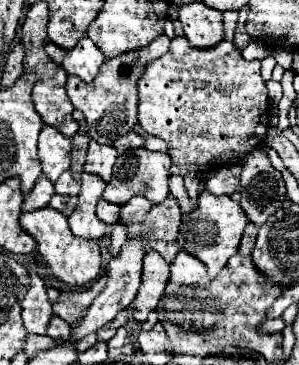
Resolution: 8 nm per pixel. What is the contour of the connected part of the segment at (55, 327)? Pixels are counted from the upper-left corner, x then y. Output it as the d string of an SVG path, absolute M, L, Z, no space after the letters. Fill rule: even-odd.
M53 317L51 323L49 323L49 329L47 329L47 335L49 335L51 339L69 339L71 327L69 327L69 323L65 323L63 319Z

